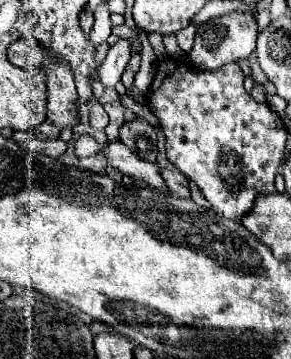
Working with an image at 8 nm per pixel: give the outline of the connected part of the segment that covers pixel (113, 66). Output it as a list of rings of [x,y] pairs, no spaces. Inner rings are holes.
[[[120,39],[114,47],[108,49],[106,59],[98,67],[98,77],[104,87],[114,87],[120,81],[124,67],[130,59],[130,51],[132,51],[132,45],[128,39]]]

